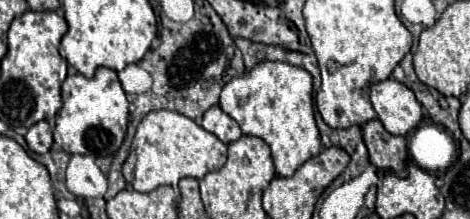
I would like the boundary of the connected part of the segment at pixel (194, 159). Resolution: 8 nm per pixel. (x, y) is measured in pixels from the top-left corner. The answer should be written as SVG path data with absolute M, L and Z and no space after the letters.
M156 110L150 112L142 118L142 122L138 124L136 136L132 140L132 150L124 162L122 174L126 178L126 182L138 190L138 192L152 192L154 188L168 184L175 191L178 191L178 182L180 178L192 176L192 178L204 178L204 174L222 168L227 160L227 145L220 142L212 132L206 132L202 126L198 126L194 120L188 120L188 116L180 116L178 112L168 112L168 110Z

